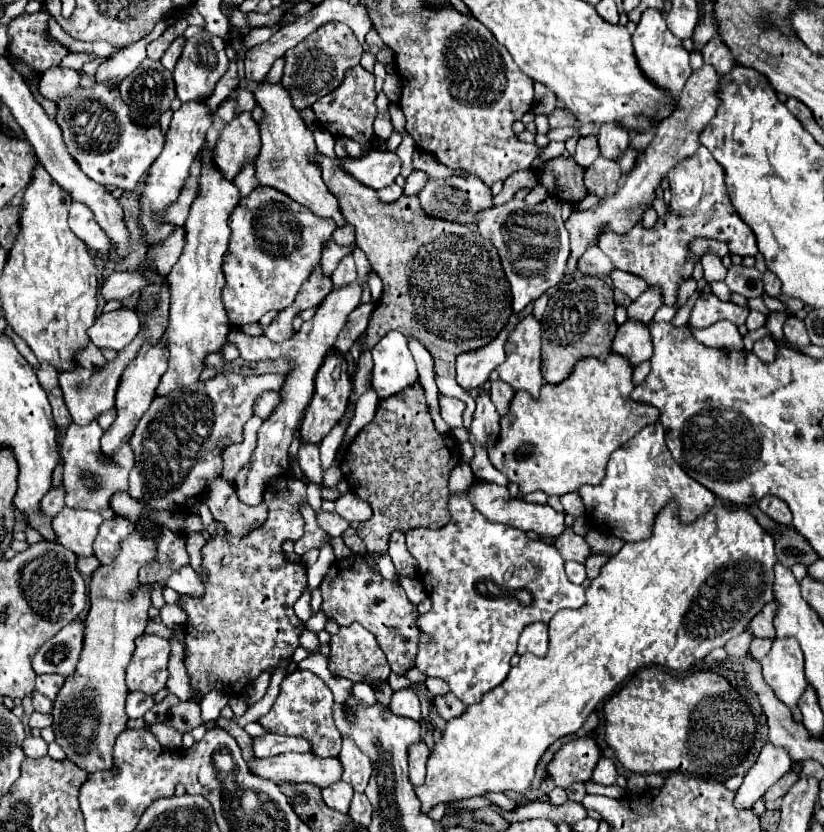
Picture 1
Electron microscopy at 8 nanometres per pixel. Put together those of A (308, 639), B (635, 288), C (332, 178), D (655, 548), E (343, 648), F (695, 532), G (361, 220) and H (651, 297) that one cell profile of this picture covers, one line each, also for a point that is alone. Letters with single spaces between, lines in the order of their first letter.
A
B
C G
D F
E
H

